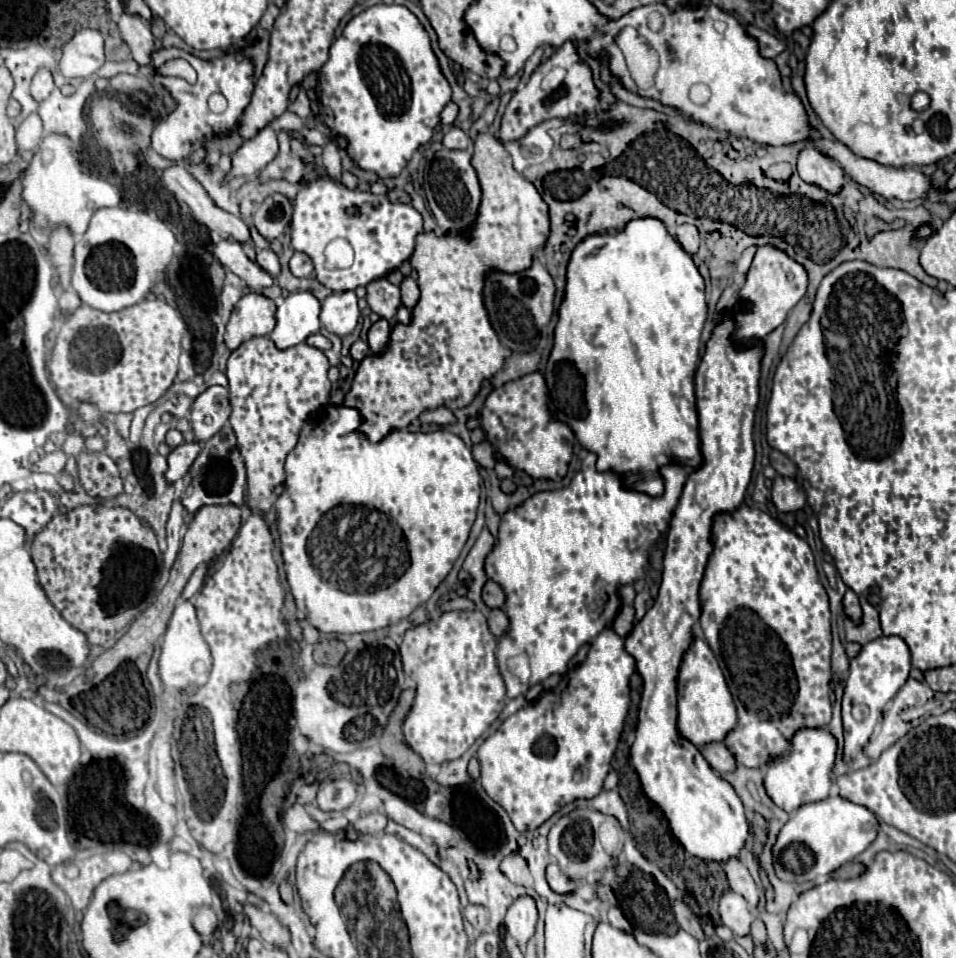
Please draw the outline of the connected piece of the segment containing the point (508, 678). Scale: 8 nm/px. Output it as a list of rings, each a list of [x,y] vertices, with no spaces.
[[[508,671],[502,673],[502,677],[504,677],[504,683],[506,683],[506,695],[508,695],[510,699],[514,699],[514,697],[526,693],[526,687],[520,685],[520,681],[518,681],[516,677],[512,677]]]

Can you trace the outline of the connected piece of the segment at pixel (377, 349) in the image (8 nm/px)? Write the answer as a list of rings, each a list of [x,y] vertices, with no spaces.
[[[380,319],[378,323],[374,323],[368,331],[368,345],[374,355],[382,353],[390,339],[390,325],[386,319]]]

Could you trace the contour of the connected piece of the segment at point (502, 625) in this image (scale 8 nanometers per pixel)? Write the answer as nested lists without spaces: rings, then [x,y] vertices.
[[[492,609],[488,613],[488,627],[492,631],[494,637],[500,637],[506,633],[506,627],[508,627],[508,617],[502,609]]]

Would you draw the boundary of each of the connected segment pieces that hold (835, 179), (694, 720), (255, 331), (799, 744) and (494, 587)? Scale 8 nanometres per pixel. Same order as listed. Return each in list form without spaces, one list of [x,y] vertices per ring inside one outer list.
[[[806,147],[800,151],[798,173],[806,183],[818,185],[826,189],[828,193],[840,191],[844,183],[842,167],[832,157],[826,157],[826,153],[822,153],[816,147]]]
[[[694,637],[688,651],[682,657],[680,671],[678,671],[678,731],[682,737],[686,737],[696,747],[712,743],[712,741],[724,741],[726,733],[734,729],[736,725],[736,707],[732,701],[732,695],[728,691],[724,673],[708,647],[708,643],[700,637]]]
[[[248,293],[244,295],[226,325],[224,343],[230,351],[238,349],[238,345],[246,339],[268,335],[274,329],[274,301],[262,295]]]
[[[800,729],[790,739],[790,749],[766,763],[764,785],[768,797],[784,811],[794,811],[804,803],[822,801],[832,787],[832,769],[836,761],[838,741],[828,729]]]
[[[486,581],[484,589],[482,589],[482,601],[484,601],[488,607],[502,607],[502,605],[504,605],[504,591],[500,589],[498,583]]]

